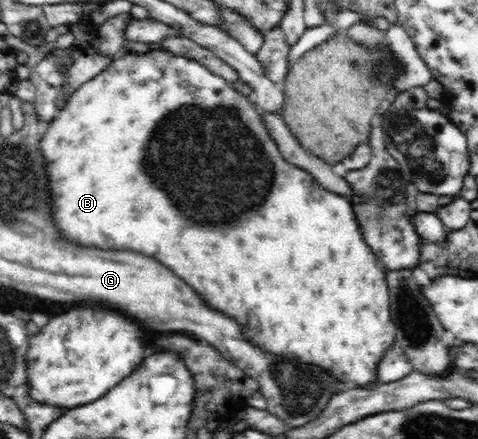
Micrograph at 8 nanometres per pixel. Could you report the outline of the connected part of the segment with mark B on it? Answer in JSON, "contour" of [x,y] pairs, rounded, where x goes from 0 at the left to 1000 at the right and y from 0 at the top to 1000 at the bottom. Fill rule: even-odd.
{"contour":[[[345,109],[316,112],[301,123],[262,118],[236,130],[220,159],[169,191],[121,255],[121,267],[103,278],[90,301],[94,308],[84,335],[98,364],[103,428],[115,460],[111,497],[119,501],[136,544],[215,569],[282,569],[316,583],[358,610],[400,656],[408,656],[439,699],[473,715],[479,711],[504,745],[517,738],[521,720],[533,720],[546,747],[533,774],[559,804],[617,813],[634,827],[663,831],[672,843],[697,847],[709,866],[734,870],[730,879],[766,882],[789,872],[785,838],[801,802],[826,774],[826,738],[814,711],[808,615],[764,556],[749,492],[730,451],[672,428],[646,392],[609,378],[588,360],[584,337],[546,273],[542,246],[517,216],[500,212],[467,175],[437,162],[416,139],[366,125]]]}

